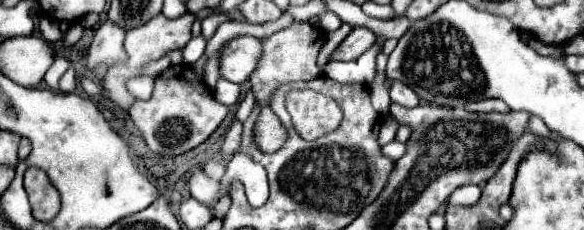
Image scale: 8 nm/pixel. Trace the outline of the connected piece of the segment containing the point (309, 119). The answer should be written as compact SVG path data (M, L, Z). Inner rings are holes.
M291 90L285 101L293 129L305 141L331 133L341 123L340 107L328 96L313 90Z

